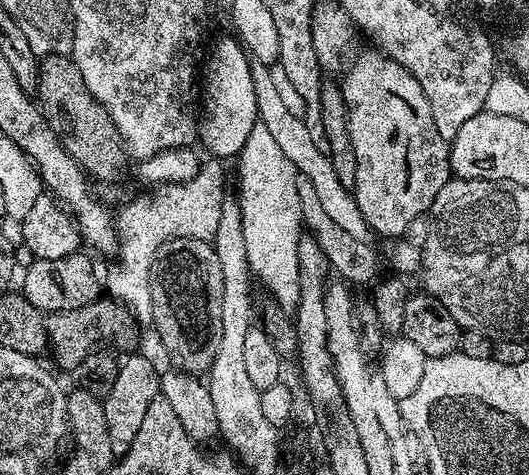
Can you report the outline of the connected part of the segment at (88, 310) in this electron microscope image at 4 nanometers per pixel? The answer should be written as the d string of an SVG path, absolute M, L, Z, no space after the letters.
M99 300L90 302L87 306L72 308L71 310L56 310L45 315L46 341L49 353L54 353L54 358L64 369L73 371L88 354L95 349L98 342L123 342L130 346L138 338L138 330L134 327L135 319L131 311L118 300Z

